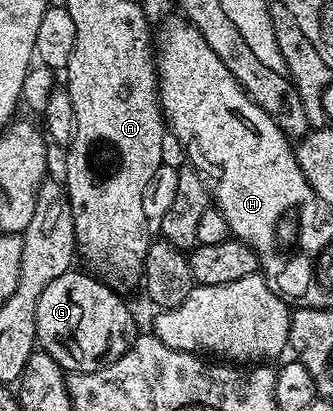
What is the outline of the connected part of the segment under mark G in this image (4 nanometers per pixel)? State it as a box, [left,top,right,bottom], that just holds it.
[36,269,138,373]

